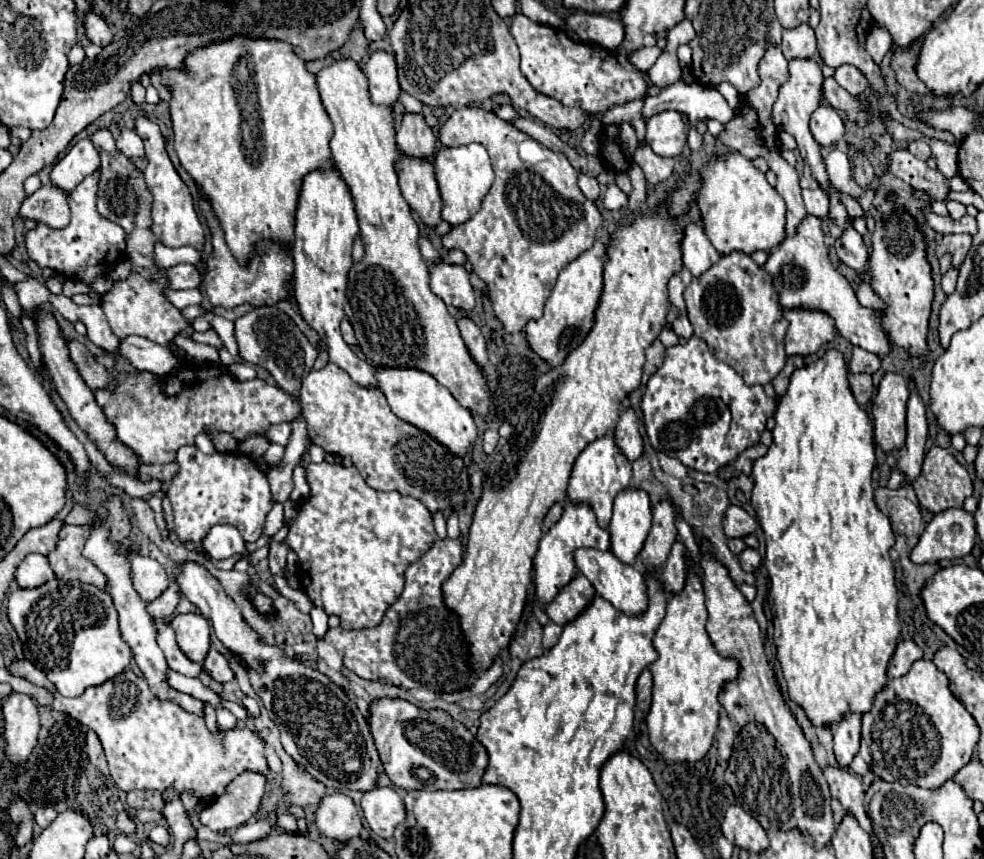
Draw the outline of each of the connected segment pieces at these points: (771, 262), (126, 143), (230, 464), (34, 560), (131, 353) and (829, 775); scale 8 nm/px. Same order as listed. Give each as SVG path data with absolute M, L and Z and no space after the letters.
M809 215L799 227L795 237L787 237L775 251L771 251L763 269L773 279L773 287L779 293L779 305L783 309L813 309L823 311L835 321L835 329L853 345L865 351L877 351L879 357L891 353L889 337L881 325L881 315L875 309L867 309L857 301L857 295L849 281L831 265L829 251L823 243L821 219Z
M123 129L121 131L121 135L117 137L117 147L129 159L139 159L139 157L145 155L143 141L141 141L141 137L133 129Z
M181 447L177 451L177 463L181 471L171 481L167 497L173 507L175 533L179 539L199 543L215 523L235 525L245 541L257 541L263 535L273 497L265 473L247 455L205 455L197 447Z
M29 553L15 569L15 581L19 587L25 587L25 589L39 587L49 579L55 579L53 569L49 567L47 557L39 553Z
M129 335L119 341L119 355L135 369L153 371L155 375L167 375L177 365L177 357L167 347L137 335Z
M825 767L823 773L825 773L825 779L829 783L831 797L835 797L843 805L843 809L857 819L857 823L869 833L873 843L879 843L879 839L873 833L871 819L867 817L865 807L863 807L865 791L863 791L861 779L845 767Z

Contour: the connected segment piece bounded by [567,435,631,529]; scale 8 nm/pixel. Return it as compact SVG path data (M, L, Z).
M611 435L599 437L593 443L589 443L585 447L585 451L577 457L571 479L569 479L569 489L567 489L567 497L571 503L575 505L587 505L593 509L599 527L607 529L609 521L611 521L611 507L613 507L613 499L617 497L617 493L625 491L631 487L631 463L625 459L625 455L617 449L615 441Z

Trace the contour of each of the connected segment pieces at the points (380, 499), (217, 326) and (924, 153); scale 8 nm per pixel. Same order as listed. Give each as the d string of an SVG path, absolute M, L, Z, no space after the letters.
M327 461L319 465L309 463L305 465L305 479L311 493L307 501L301 503L301 511L285 537L289 549L299 555L301 571L297 577L303 589L307 587L307 595L313 605L321 607L327 615L337 615L343 629L377 627L385 611L399 599L403 591L405 569L425 555L435 543L437 535L433 529L433 519L427 507L417 499L409 499L397 491L373 491L355 467L343 467Z
M205 310L202 312L202 315L208 321L211 321L213 329L215 329L215 331L217 331L217 335L221 337L221 341L225 343L225 347L229 349L229 353L231 353L231 355L237 355L237 345L233 345L233 343L235 343L235 339L233 339L233 327L231 327L231 321L229 321L229 319L223 319L223 317L213 315L213 313Z
M911 141L907 149L909 149L915 157L919 157L919 159L923 159L923 161L931 157L931 149L929 149L929 145L923 143L923 141Z

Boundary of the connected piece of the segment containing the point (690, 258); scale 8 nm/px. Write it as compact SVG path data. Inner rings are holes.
M697 223L685 227L681 251L683 251L683 265L691 271L693 277L699 277L703 271L707 271L721 259L721 255L709 243L705 231Z

